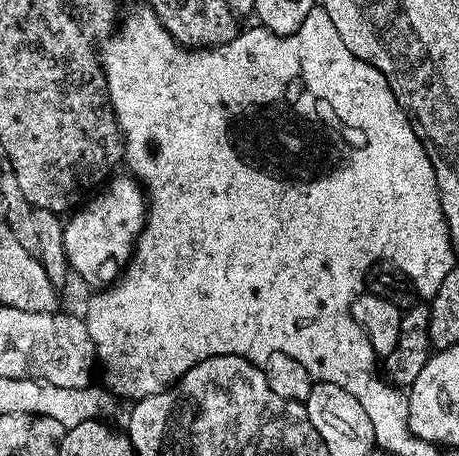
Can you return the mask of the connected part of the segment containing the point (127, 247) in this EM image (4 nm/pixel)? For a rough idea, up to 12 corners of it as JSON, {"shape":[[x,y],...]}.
{"shape":[[114,176],[65,221],[69,268],[121,276],[145,226],[140,181]]}

